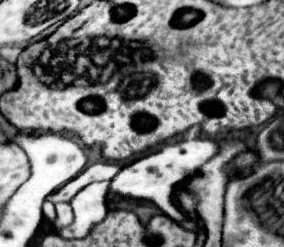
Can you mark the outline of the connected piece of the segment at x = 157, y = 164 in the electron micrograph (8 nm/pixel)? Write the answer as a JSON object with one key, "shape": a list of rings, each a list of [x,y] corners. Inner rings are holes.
{"shape":[[[185,139],[185,141],[175,141],[175,143],[167,143],[163,145],[159,151],[149,153],[137,161],[133,161],[131,165],[123,167],[111,181],[111,191],[119,193],[123,197],[135,197],[135,199],[147,199],[153,201],[167,217],[171,217],[173,221],[185,223],[189,221],[189,217],[185,215],[185,211],[175,203],[173,193],[179,187],[179,183],[187,181],[189,177],[193,177],[193,173],[197,173],[197,169],[209,161],[215,153],[217,153],[217,143],[213,139]]]}

